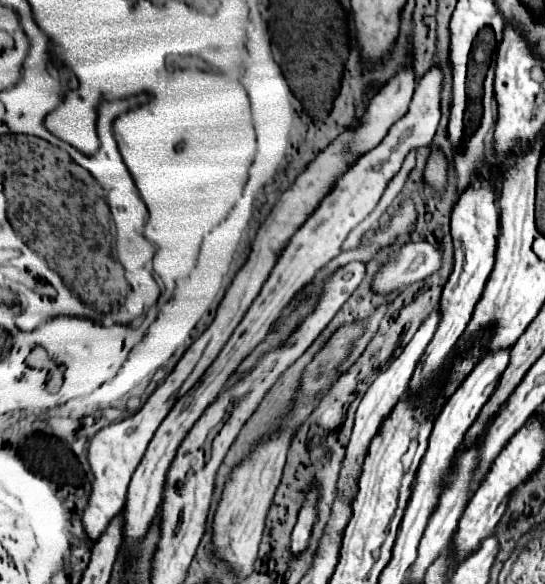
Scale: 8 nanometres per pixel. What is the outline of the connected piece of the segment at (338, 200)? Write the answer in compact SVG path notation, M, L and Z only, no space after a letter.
M433 66L417 84L409 112L391 126L389 134L383 138L383 142L369 150L369 154L361 156L357 164L353 164L335 184L335 188L327 194L327 198L319 204L319 208L315 210L315 214L293 234L291 242L287 244L287 248L283 250L277 266L273 268L273 274L269 276L269 280L265 282L261 294L255 298L253 306L249 308L249 314L245 314L245 318L241 320L241 324L237 326L237 330L233 332L233 336L229 338L229 342L225 344L225 348L221 350L221 354L217 356L217 360L207 368L207 372L201 376L201 380L183 396L177 400L177 404L171 408L171 412L167 414L167 418L161 422L161 426L157 428L153 440L149 442L149 448L143 456L143 460L139 462L131 484L129 484L129 492L127 492L127 502L123 508L123 546L127 550L125 556L125 566L135 564L135 554L139 544L145 540L145 534L157 514L157 506L161 502L161 492L163 492L163 484L165 484L165 474L167 468L175 456L177 446L181 444L181 440L185 438L185 434L191 430L191 426L195 424L195 420L205 412L205 408L219 396L219 392L223 390L225 382L229 380L229 376L235 372L235 368L239 366L239 362L265 338L265 334L269 332L271 324L279 318L281 310L289 304L289 300L297 294L299 288L303 288L319 268L323 268L331 258L335 258L341 252L341 244L345 242L347 234L361 222L367 218L367 214L377 206L387 182L399 172L405 156L421 146L429 146L441 112L439 112L439 92L441 92L441 82L443 82L443 74L437 66Z

